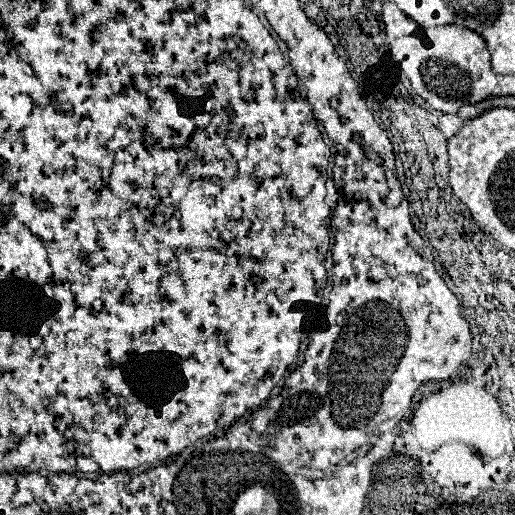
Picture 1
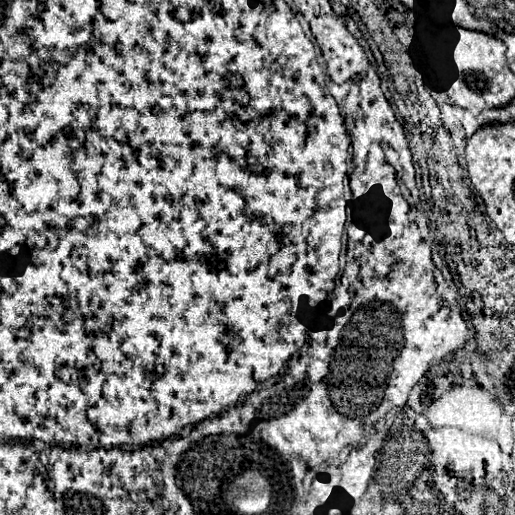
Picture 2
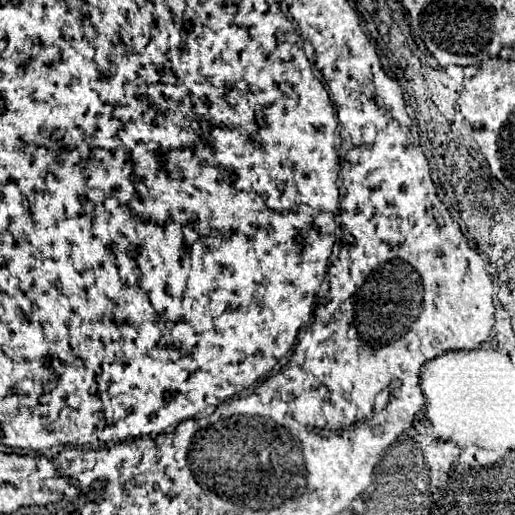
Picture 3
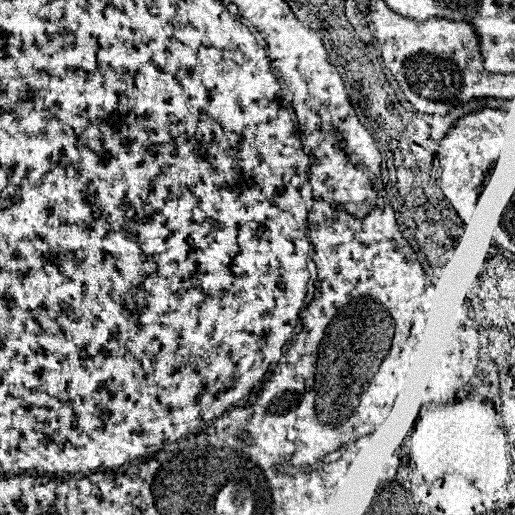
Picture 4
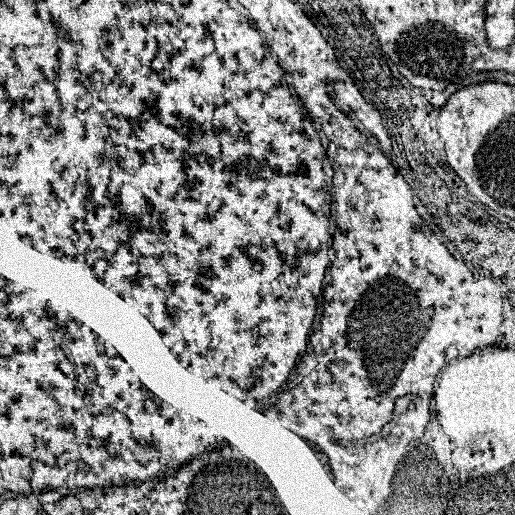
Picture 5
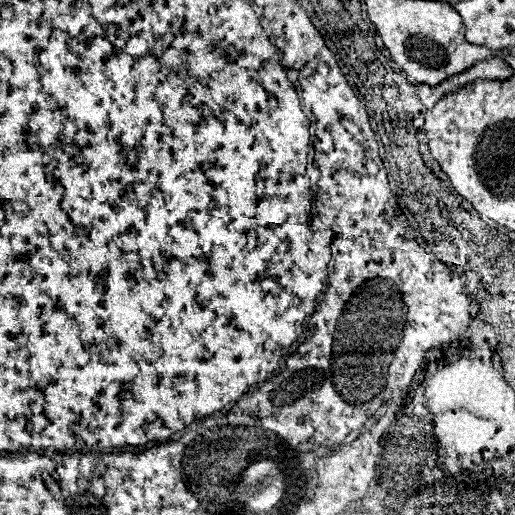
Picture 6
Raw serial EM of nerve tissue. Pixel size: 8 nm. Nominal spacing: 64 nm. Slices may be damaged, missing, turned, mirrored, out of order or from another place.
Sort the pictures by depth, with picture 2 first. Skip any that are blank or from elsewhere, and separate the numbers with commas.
2, 6, 1, 4, 5, 3

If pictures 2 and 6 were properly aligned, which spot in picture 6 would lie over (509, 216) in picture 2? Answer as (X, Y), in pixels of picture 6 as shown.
(475, 188)

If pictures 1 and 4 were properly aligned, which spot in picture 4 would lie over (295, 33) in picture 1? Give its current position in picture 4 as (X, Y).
(285, 40)

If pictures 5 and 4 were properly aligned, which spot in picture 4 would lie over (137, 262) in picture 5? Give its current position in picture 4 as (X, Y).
(110, 264)

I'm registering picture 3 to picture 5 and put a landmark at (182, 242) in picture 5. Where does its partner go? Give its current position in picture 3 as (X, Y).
(193, 206)

